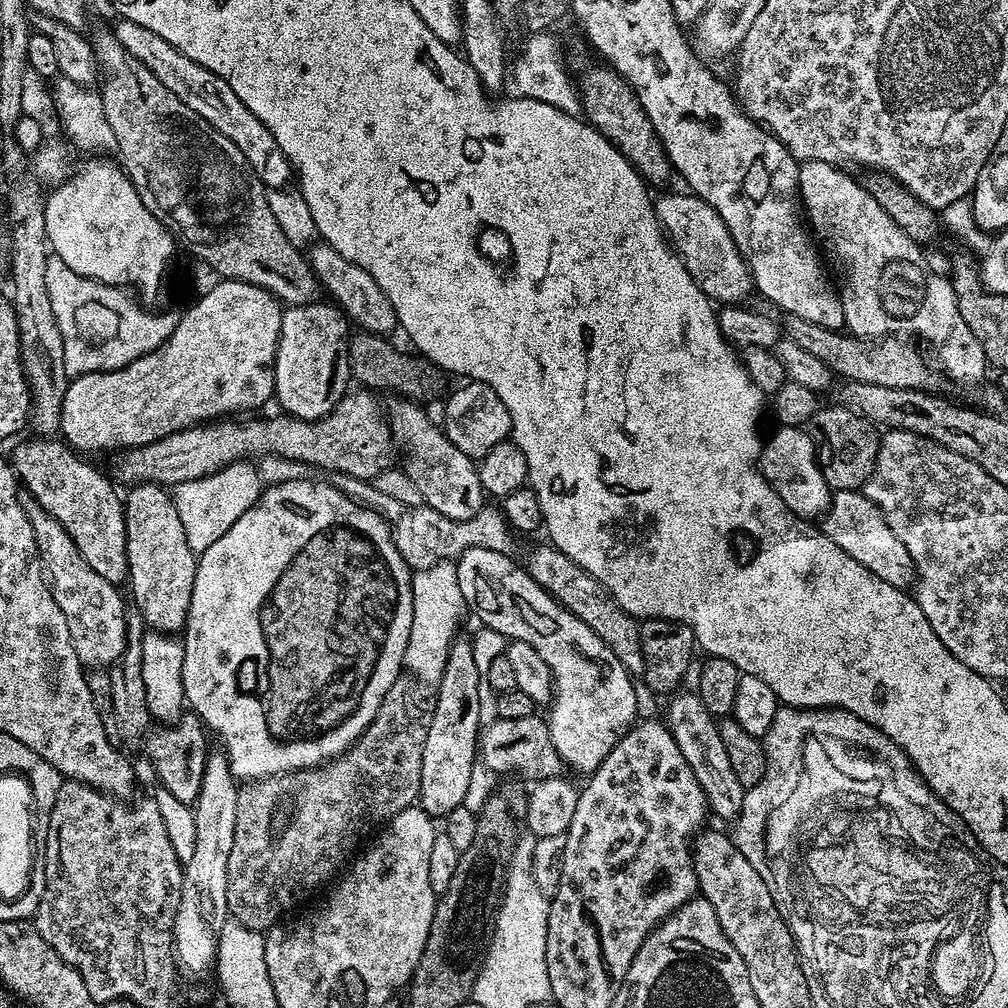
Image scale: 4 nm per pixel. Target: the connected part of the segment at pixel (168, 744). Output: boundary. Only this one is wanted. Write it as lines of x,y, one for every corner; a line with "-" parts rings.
184,714
171,726
156,726
142,741
143,751
148,751
148,760
156,771
159,787
165,788
178,802
195,805
202,790
202,774
210,751
209,737
199,716

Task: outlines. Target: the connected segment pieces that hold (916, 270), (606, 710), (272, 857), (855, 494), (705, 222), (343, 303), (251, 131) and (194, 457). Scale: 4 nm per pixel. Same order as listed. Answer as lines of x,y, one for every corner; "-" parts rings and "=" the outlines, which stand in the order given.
803,161
800,164
798,189
807,223
819,247
826,253
830,268
832,263
831,271
834,276
836,271
835,279
838,281
838,291
842,302
844,328
851,335
861,338
883,338
893,334
921,336
926,343
932,344
941,366
948,371
950,379
957,380
960,384
978,383
983,378
984,371
989,371
990,365
978,338
974,338
970,326
966,326
966,322
962,322
962,314
958,314
958,302
952,289
951,279
947,275
939,276
938,273
931,272
923,264
921,245
911,240
890,218
890,214
886,214
886,210
882,210
882,206
874,202
874,198
865,190
859,179
855,180
844,172
847,171
843,167
830,162
=
472,548
466,550
455,561
458,574
458,586
462,590
465,605
488,628
493,628
500,636
508,636
509,641
527,642
534,646
538,654
542,654
542,662
550,668
552,675
552,702
546,719
550,738
564,759
565,765
576,772
591,774
597,766
610,754
610,750
621,738
628,733
628,729
637,723
636,716
636,688
633,677
618,662
618,658
608,648
586,622
582,622
574,614
570,614
558,601
550,595
534,578
530,578
527,567
512,561
509,553
498,553
495,550
=
401,675
382,698
382,706
378,706
378,714
374,714
370,726
366,726
356,743
342,755
318,768
266,776
262,780
245,783
239,789
234,850
230,850
228,863
228,911
231,919
244,927
271,928
287,908
294,907
303,896
322,887
328,879
331,881
337,875
336,870
349,863
349,857
357,851
356,843
372,827
375,829
387,824
394,814
417,803
422,778
422,750
430,730
433,703
429,689
415,676
=
833,491
832,501
829,502
828,510
822,517
822,523
824,523
824,528
822,524
823,535
828,536
830,542
834,542
834,546
846,550
846,554
850,554
850,558
854,558
854,562
862,562
862,566
866,566
866,570
878,574
878,578
882,578
882,582
890,582
890,586
895,588
907,589
915,581
916,568
912,564
906,546
902,546
902,542
898,542
894,530
890,530
890,526
882,514
882,510
878,510
878,506
874,502
870,502
870,498
864,495
863,491
=
668,192
665,196
655,197
656,218
664,228
667,243
709,300
720,306
747,301
744,299
754,292
752,272
738,250
726,222
722,222
718,210
714,210
714,206
707,204
703,198
684,192
=
323,242
313,243
307,249
306,255
308,265
312,267
312,273
319,280
321,289
325,293
328,291
333,296
329,297
343,309
347,319
357,329
382,337
387,337
391,334
390,332
397,331
394,306
390,306
390,302
386,298
386,294
382,294
378,282
374,282
374,278
370,278
370,274
366,274
366,270
362,270
362,266
354,266
354,262
346,262
346,258
342,258
342,254
338,254
329,244
=
120,18
117,21
114,31
118,42
122,42
122,46
126,46
126,50
130,50
130,54
134,54
134,58
138,58
138,62
142,62
142,66
146,66
146,70
150,70
150,74
154,74
154,78
158,78
166,90
170,90
170,94
178,94
178,98
182,98
182,102
186,102
194,114
210,122
218,134
226,134
226,138
230,138
230,142
242,150
242,158
246,158
250,170
264,183
265,189
287,189
293,183
294,165
286,154
282,154
278,142
274,142
274,134
270,134
270,130
266,130
266,126
262,126
262,122
250,114
238,94
230,90
221,76
186,58
186,54
170,46
166,38
158,38
154,30
146,30
146,26
138,26
138,22
133,20
=
368,390
349,391
337,402
321,420
295,420
287,414
272,416
269,420
248,420
252,418
232,418
221,422
205,422
194,428
183,428
180,432
170,434
158,442
150,442
141,448
129,448
123,453
124,465
117,470
115,479
125,480
125,485
158,484
161,486
175,486
186,480
197,480
217,472
227,464
239,464
255,458
278,456
282,459
297,460
298,463
313,468
325,468
328,474
356,476
358,479
371,481
380,472
393,467
392,448
394,437
388,427
385,409
375,400
373,393

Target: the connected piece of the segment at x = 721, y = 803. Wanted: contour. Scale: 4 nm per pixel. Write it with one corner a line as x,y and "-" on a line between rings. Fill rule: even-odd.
684,692
673,695
668,704
666,723
672,732
674,742
678,742
678,750
682,750
682,758
694,770
698,784
708,799
711,815
720,820
735,821
742,810
745,788
738,782
738,774
734,774
734,766
730,766
730,758
726,754
726,746
722,746
720,725
702,706
702,698
695,692
-
681,695
681,696
680,696

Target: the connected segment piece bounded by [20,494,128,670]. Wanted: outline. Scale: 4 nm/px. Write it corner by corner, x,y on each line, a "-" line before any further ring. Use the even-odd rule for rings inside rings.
21,495
20,501
26,510
26,518
30,518
30,526
34,530
34,542
44,565
46,579
52,589
54,602
58,602
58,610
66,617
66,626
70,626
70,638
74,642
74,650
80,663
88,670
107,669
122,654
128,641
126,634
126,600
120,597
121,589
117,585
106,582
102,574
90,570
90,562
78,554
78,546
63,526
33,496

